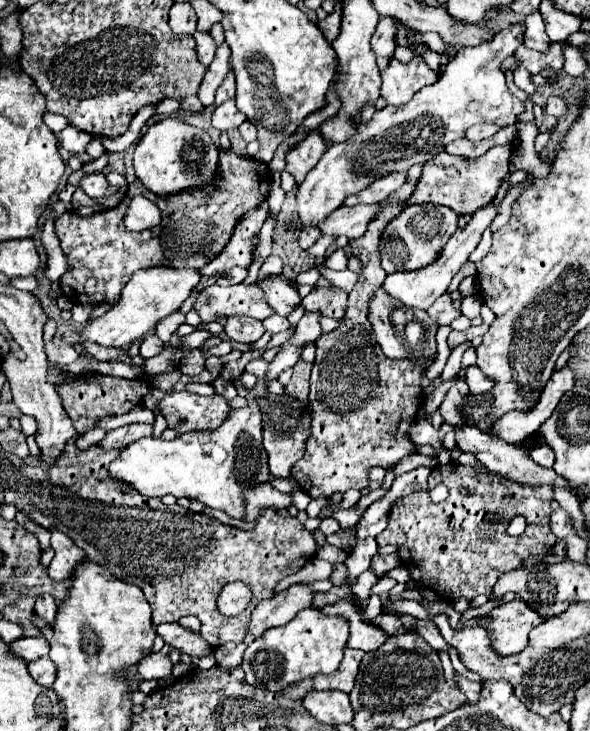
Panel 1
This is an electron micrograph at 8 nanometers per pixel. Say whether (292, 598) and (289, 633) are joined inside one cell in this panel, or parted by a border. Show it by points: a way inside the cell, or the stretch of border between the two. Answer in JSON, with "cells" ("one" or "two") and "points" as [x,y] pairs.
{"cells":"two","points":[[255,639],[263,636],[268,628],[290,623],[290,620],[293,620],[297,613],[313,607]]}

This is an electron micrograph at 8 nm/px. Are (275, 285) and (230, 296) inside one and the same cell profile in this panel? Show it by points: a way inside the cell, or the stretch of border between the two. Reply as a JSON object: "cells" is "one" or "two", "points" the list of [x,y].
{"cells":"two","points":[[257,283],[257,285],[260,288],[262,288],[262,290],[265,292],[267,303],[270,304],[270,306],[275,310],[275,312]]}

